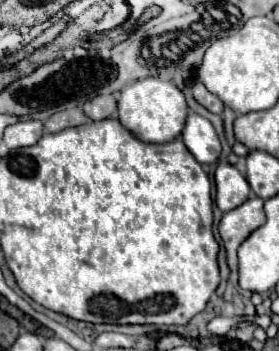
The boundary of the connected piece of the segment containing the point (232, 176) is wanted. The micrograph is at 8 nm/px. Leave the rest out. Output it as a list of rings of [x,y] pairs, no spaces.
[[[219,163],[215,169],[215,185],[217,185],[217,207],[221,211],[231,211],[249,199],[249,183],[245,177],[231,165]]]

